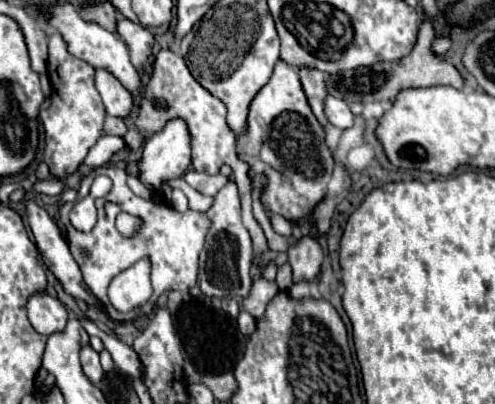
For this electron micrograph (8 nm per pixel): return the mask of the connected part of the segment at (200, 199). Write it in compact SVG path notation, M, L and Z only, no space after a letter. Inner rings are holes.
M182 177L165 182L172 188L172 181L179 181L178 186L183 190L188 198L189 208L199 212L206 212L213 203L213 198L205 196L191 188Z

